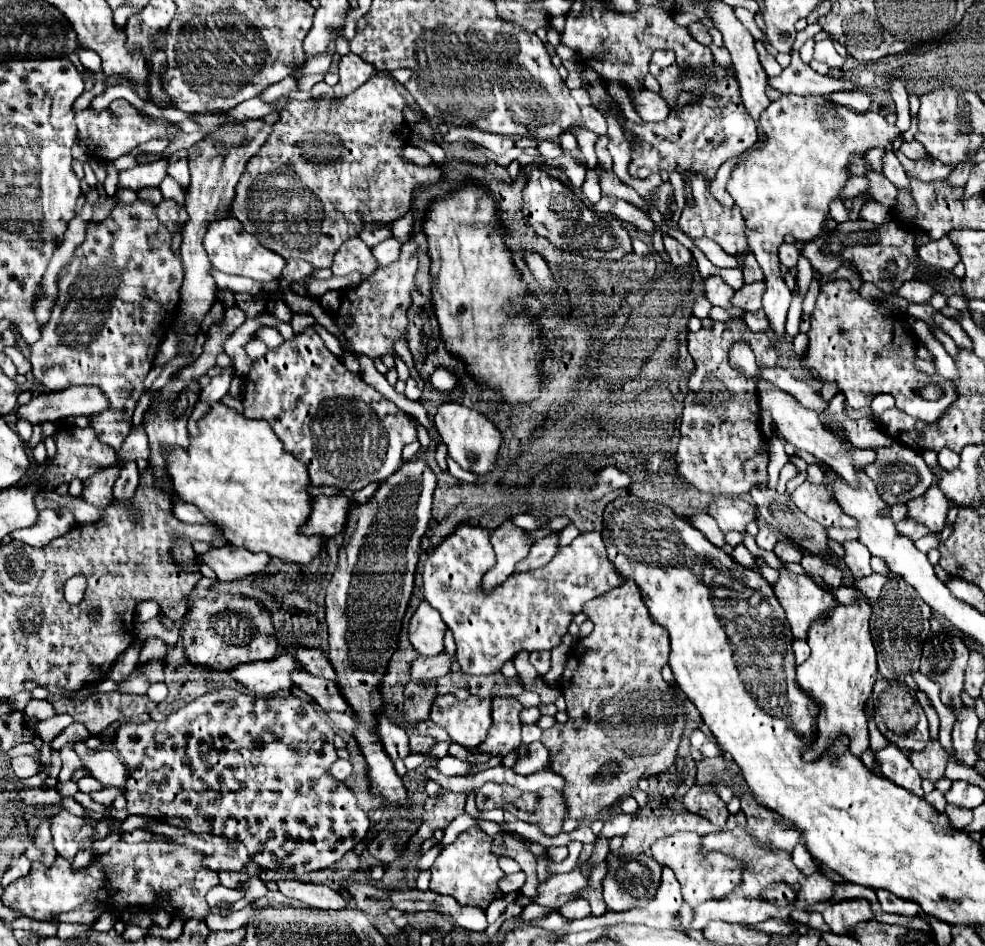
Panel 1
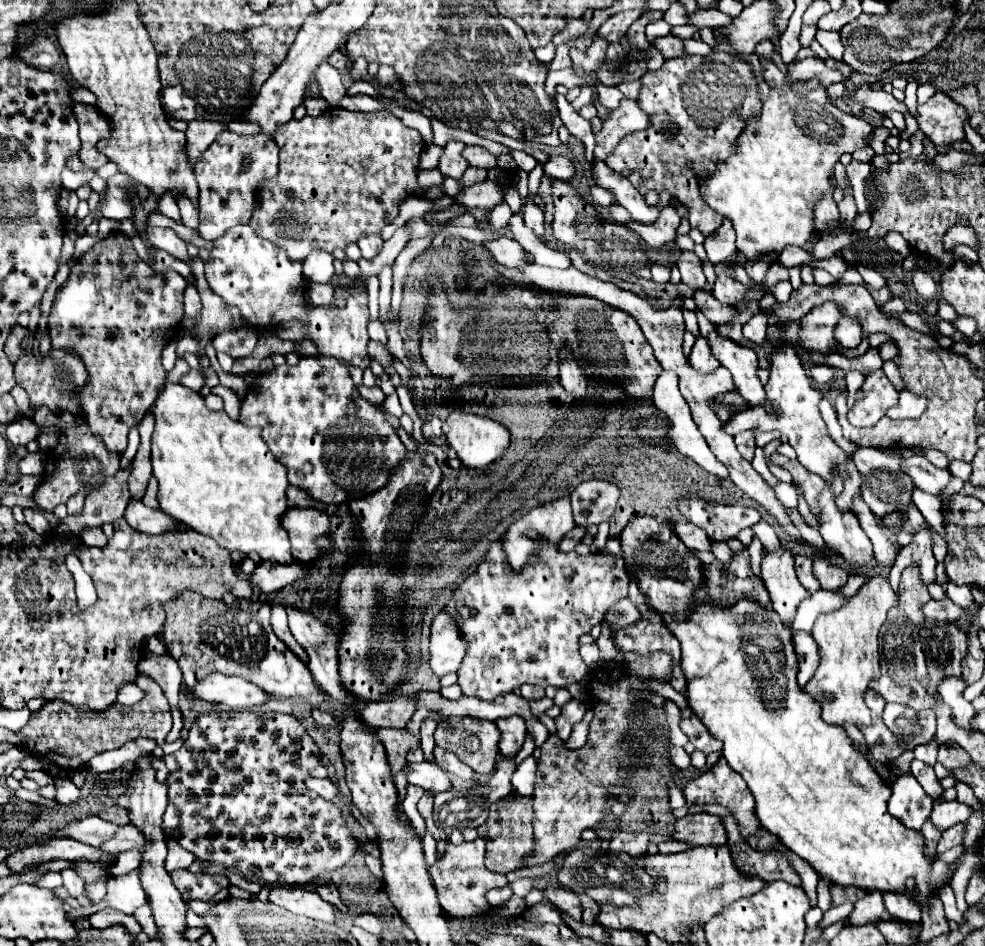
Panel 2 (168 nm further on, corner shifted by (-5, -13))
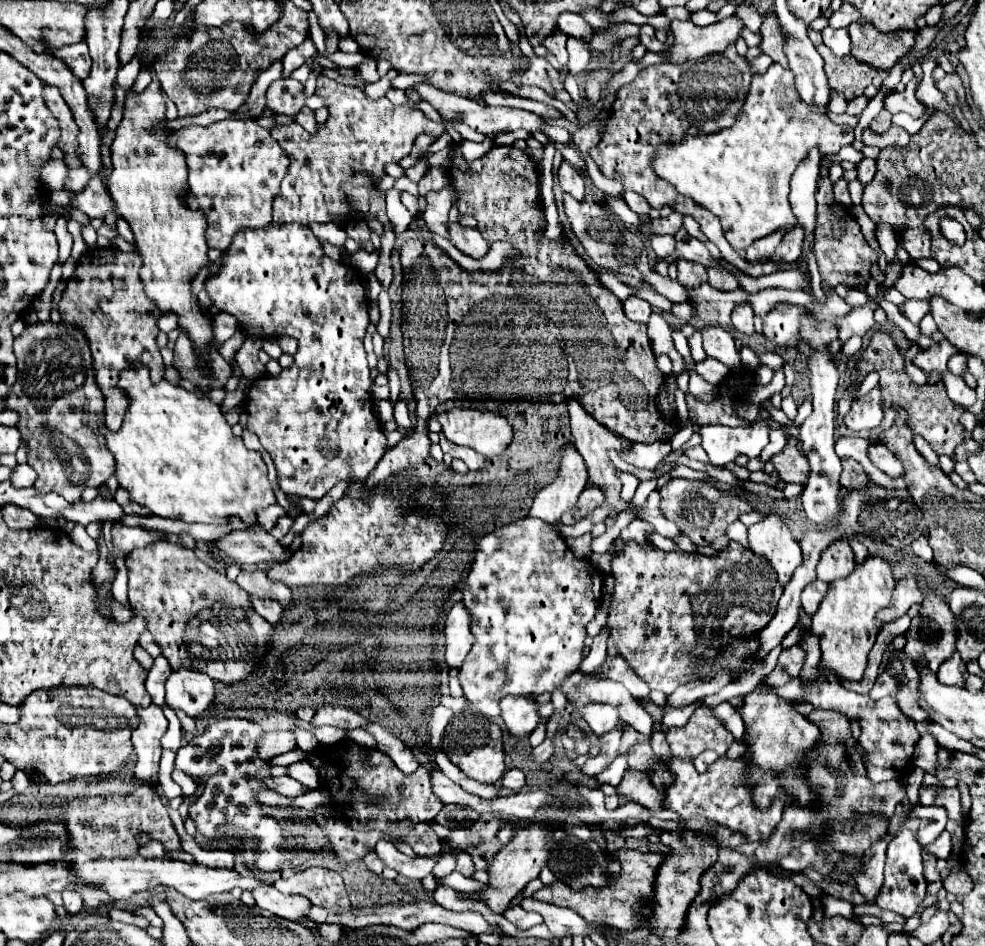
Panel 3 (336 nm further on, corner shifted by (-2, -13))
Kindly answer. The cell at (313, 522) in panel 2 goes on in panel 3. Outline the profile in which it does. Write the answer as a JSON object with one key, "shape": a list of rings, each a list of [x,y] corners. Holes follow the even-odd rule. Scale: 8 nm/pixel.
{"shape":[[[251,528],[247,532],[233,532],[215,540],[219,554],[213,558],[223,566],[257,564],[257,562],[287,562],[289,548],[283,548],[267,530]]]}

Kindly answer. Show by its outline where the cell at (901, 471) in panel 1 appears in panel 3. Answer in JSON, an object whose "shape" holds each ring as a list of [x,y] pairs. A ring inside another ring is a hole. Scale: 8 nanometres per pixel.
{"shape":[[[843,458],[841,460],[843,464],[843,472],[839,476],[839,486],[845,488],[845,490],[851,490],[851,488],[861,488],[867,484],[867,474],[863,472],[861,464],[857,464],[853,458]]]}

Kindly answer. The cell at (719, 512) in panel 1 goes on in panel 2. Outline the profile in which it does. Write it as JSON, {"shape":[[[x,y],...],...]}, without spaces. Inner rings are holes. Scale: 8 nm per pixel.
{"shape":[[[698,498],[678,502],[682,514],[686,514],[694,524],[704,528],[712,540],[730,540],[736,538],[742,528],[754,526],[760,522],[760,512],[748,506],[720,506],[706,504]]]}

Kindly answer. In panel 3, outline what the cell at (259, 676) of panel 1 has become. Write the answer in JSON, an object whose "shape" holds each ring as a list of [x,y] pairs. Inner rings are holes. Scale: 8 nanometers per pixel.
{"shape":[[[187,668],[171,672],[165,688],[165,704],[173,710],[183,710],[191,718],[201,716],[215,696],[213,680],[203,672]]]}

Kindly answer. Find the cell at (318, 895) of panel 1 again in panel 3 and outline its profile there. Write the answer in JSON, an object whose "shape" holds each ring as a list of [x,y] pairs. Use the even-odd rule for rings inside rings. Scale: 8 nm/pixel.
{"shape":[[[263,884],[253,890],[255,906],[287,920],[301,920],[303,914],[311,908],[311,902],[301,894],[281,894],[275,886]]]}

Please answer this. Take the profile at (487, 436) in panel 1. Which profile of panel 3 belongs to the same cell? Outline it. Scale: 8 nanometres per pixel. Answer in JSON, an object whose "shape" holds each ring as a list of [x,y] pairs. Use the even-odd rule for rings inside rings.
{"shape":[[[455,408],[437,414],[437,420],[443,426],[447,440],[459,446],[469,446],[487,458],[505,452],[513,440],[513,428],[495,412]]]}

